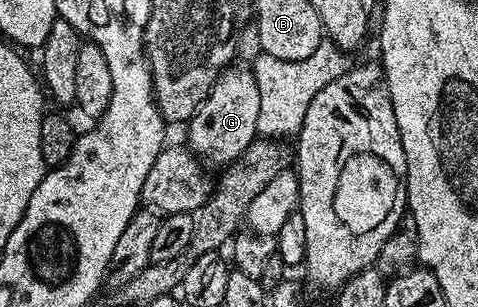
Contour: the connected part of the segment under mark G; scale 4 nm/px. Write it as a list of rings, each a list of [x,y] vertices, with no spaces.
[[[229,65],[214,81],[207,101],[188,120],[186,143],[192,154],[205,164],[227,165],[236,160],[258,138],[257,129],[258,81],[251,66]]]

